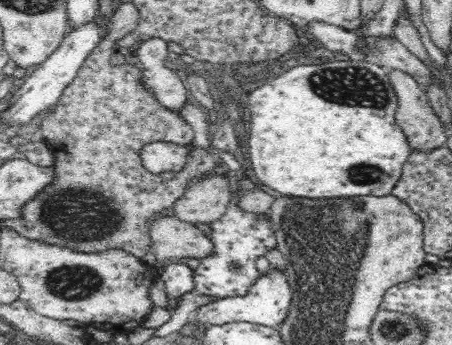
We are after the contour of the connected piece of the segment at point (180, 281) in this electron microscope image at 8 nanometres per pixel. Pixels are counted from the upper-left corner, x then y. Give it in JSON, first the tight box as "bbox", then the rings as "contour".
{"bbox":[161,264,195,312],"contour":[[[171,264],[161,272],[161,280],[165,282],[165,296],[167,296],[167,312],[175,312],[179,308],[179,302],[185,294],[195,292],[193,282],[193,270],[185,264]]]}

